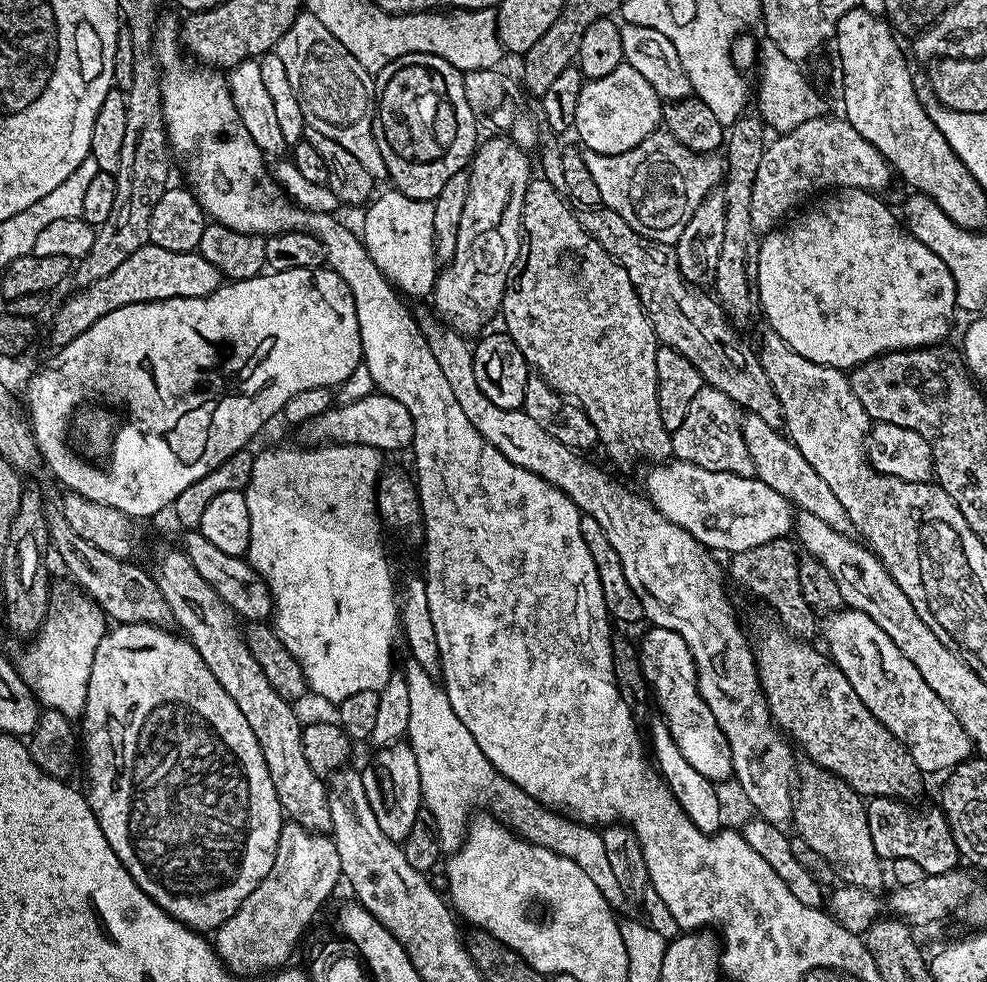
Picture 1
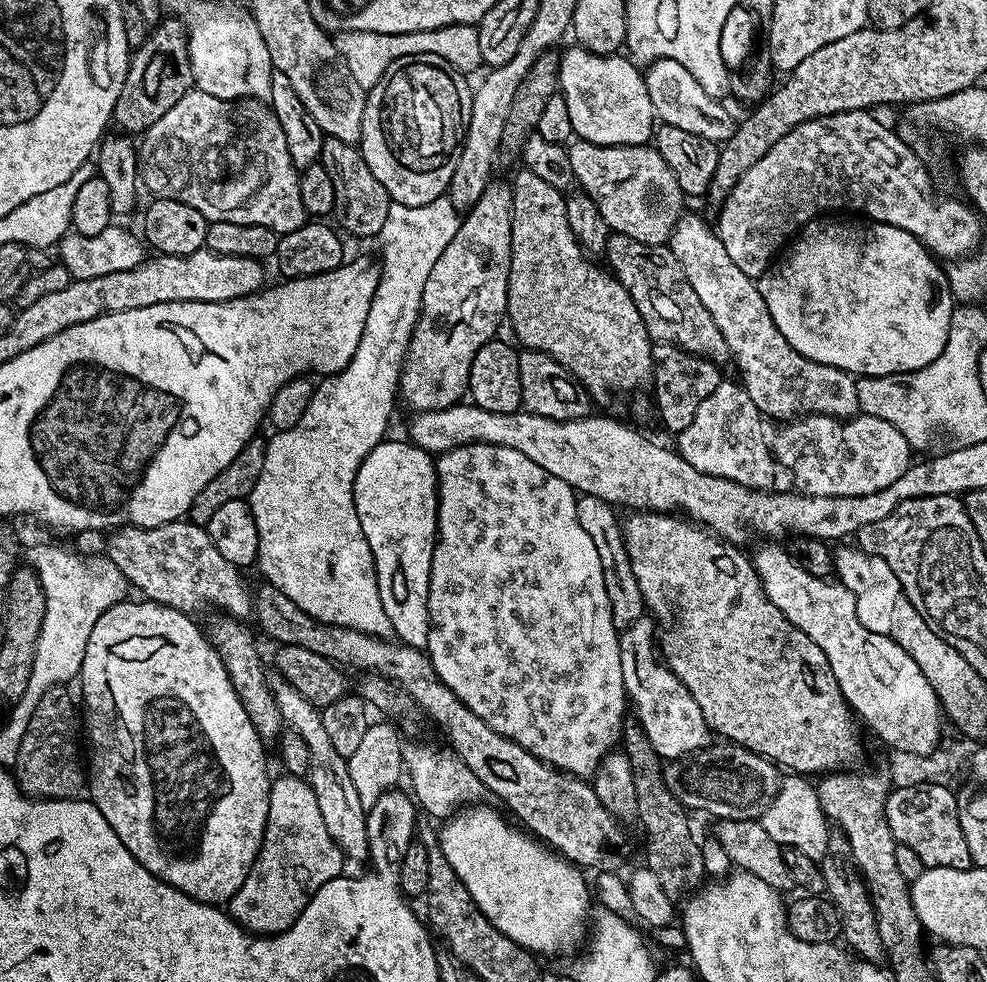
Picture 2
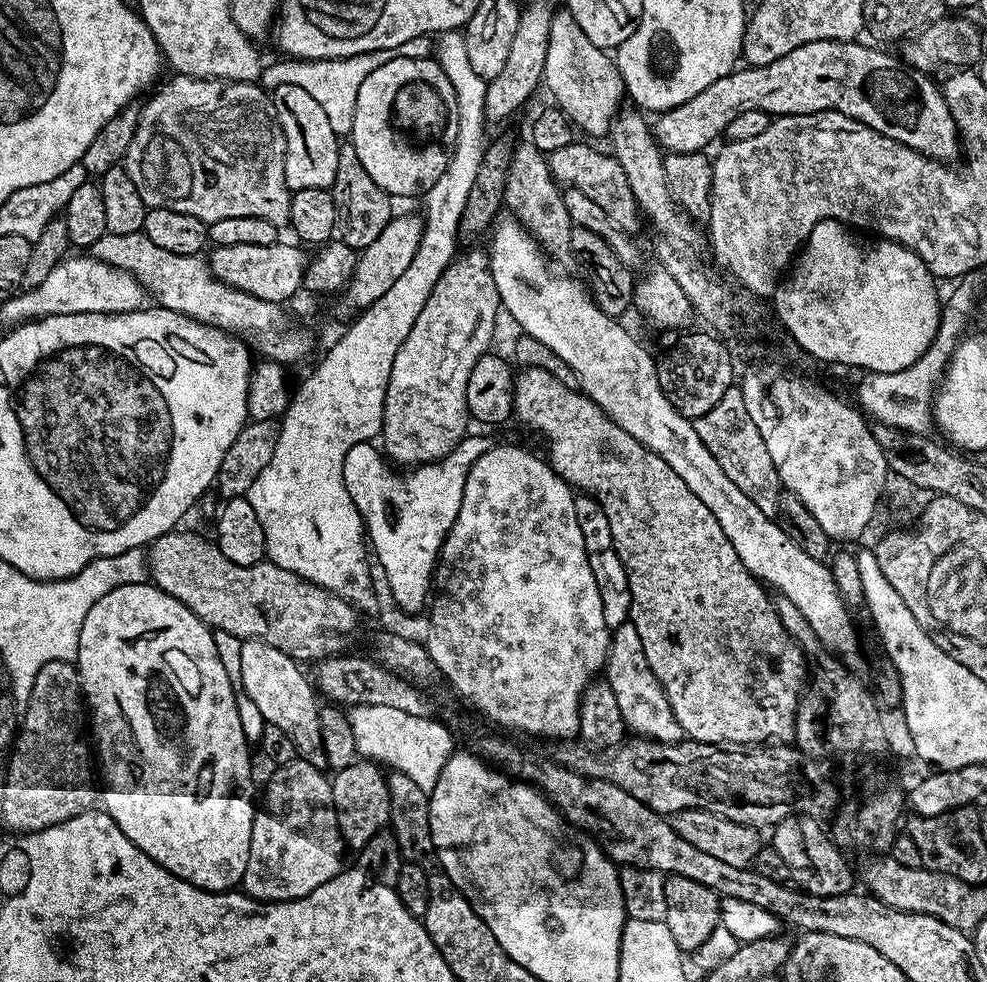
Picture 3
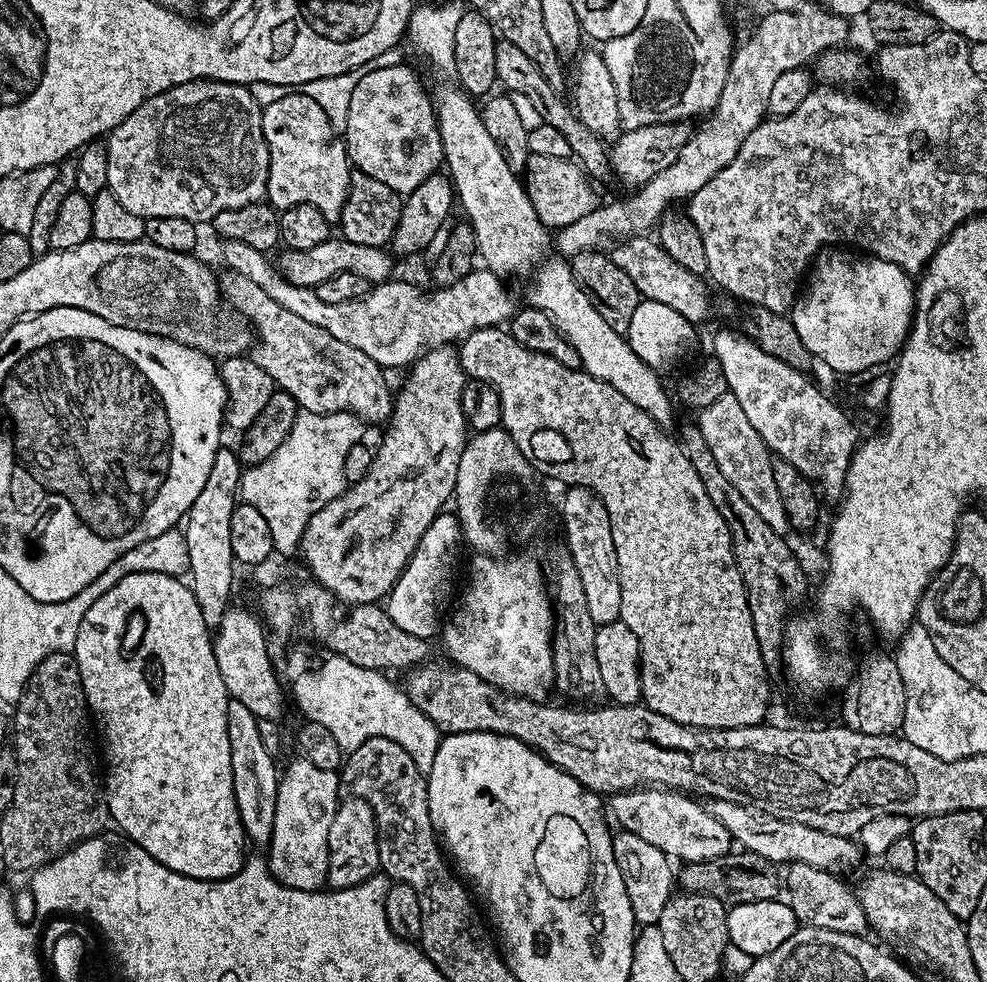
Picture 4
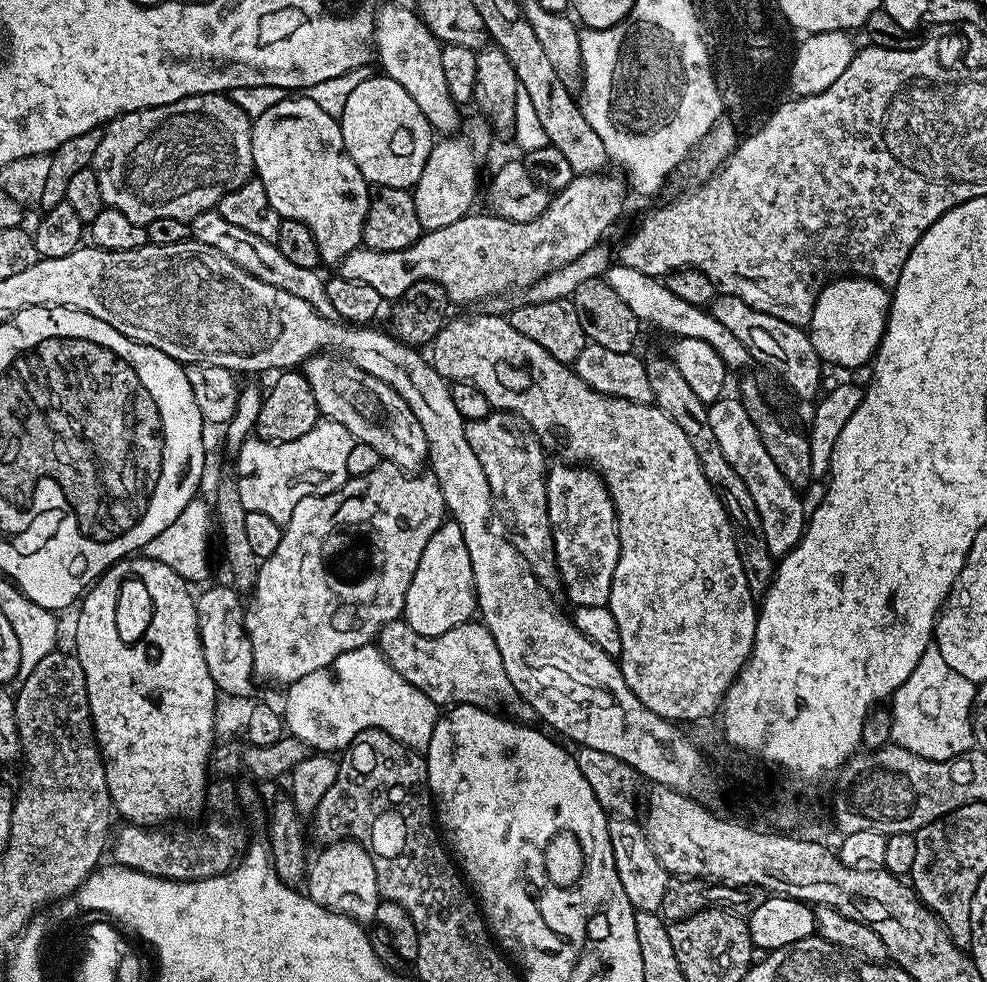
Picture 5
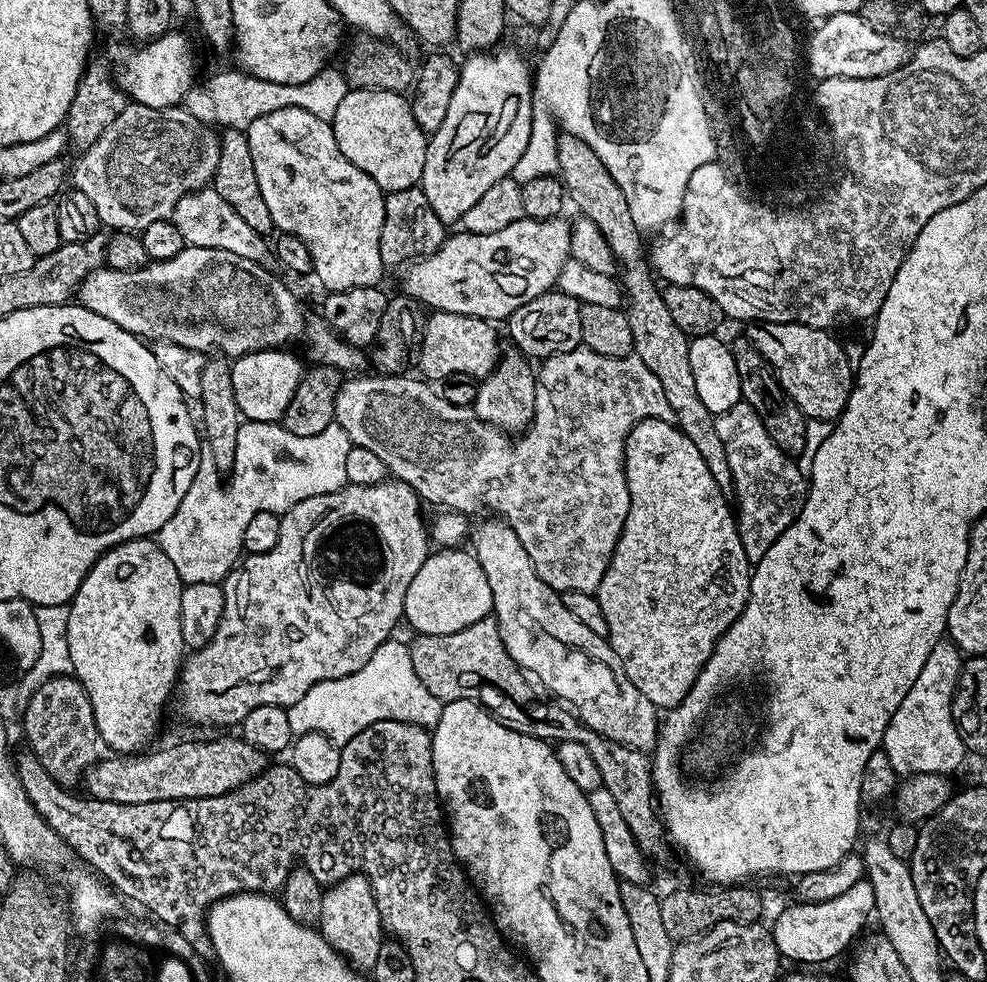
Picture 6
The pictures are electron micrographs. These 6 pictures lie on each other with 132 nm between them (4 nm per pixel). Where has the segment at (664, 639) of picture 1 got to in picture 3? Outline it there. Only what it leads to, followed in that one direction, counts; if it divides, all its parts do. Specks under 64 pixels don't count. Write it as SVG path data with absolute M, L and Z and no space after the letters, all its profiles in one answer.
M629 622L611 629L611 634L606 679L610 690L614 690L614 698L618 698L618 710L622 710L625 725L631 731L633 728L637 737L657 740L660 744L679 744L682 739L680 727L670 710L670 702L658 678L650 670L650 662L646 662L638 630L634 630L634 626Z

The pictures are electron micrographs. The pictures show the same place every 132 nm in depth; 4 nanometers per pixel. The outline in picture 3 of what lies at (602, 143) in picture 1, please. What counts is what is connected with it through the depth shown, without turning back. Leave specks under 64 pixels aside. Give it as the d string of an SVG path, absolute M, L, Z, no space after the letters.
M556 10L552 14L542 84L556 99L553 100L555 107L588 136L607 137L621 111L620 103L626 100L624 79L620 77L613 57L605 49L594 46L594 42L582 34L582 26L578 26L566 10Z

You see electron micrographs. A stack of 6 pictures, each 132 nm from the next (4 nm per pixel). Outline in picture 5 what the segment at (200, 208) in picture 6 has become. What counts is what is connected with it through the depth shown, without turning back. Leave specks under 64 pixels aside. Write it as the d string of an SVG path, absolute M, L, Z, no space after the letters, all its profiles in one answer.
M219 211L203 212L190 221L191 239L202 242L206 246L214 246L226 258L230 258L242 270L254 274L254 278L262 278L262 282L270 282L270 286L278 286L278 290L286 290L286 294L294 294L294 298L302 298L302 302L310 302L318 314L329 318L336 316L334 306L330 306L330 298L326 298L325 277L319 276L321 273L315 268L298 266L295 262L290 262L278 250L275 244L262 242L262 238L254 238L254 234L249 234L247 230L242 230L226 218L220 216Z

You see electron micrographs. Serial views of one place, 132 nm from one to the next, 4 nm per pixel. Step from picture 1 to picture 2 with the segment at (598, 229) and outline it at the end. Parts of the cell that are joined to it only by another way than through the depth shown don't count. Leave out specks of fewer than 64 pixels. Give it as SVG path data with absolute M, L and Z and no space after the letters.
M612 232L608 237L607 256L607 267L628 291L630 298L634 298L634 306L638 306L638 314L642 314L642 322L653 341L673 344L721 366L729 363L726 338L722 338L722 330L714 326L710 310L706 310L698 294L694 294L694 286L690 286L671 247L638 242L638 238L626 238L626 234Z

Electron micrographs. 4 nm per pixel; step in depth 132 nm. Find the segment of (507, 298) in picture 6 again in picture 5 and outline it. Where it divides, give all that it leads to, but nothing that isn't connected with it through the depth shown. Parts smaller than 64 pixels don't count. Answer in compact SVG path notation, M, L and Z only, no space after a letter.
M620 174L608 175L573 175L570 183L549 199L547 210L530 222L516 224L513 220L503 220L501 216L469 214L458 218L458 222L450 222L450 226L424 232L410 247L402 250L379 252L361 246L346 254L346 258L340 261L338 274L354 282L366 282L366 286L378 290L378 294L382 294L386 302L395 302L399 296L406 294L406 290L410 290L410 286L414 286L414 282L423 280L442 285L453 305L472 304L475 300L487 301L489 298L499 297L504 294L500 292L508 292L511 288L527 289L548 272L574 262L574 258L586 254L586 250L597 247L604 231L623 214L624 199L630 196L625 177Z

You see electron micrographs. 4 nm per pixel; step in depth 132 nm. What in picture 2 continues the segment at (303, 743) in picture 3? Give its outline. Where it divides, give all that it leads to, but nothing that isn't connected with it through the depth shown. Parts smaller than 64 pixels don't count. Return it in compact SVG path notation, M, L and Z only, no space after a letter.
M278 674L271 677L270 687L280 711L281 721L286 722L291 731L302 734L302 742L306 742L306 750L310 750L310 766L306 779L314 790L314 798L318 798L318 810L322 810L322 818L326 818L326 830L330 830L330 838L334 838L334 842L349 861L367 861L369 855L366 810L358 802L347 759L334 750L333 743L326 734L321 709L306 702L306 698L302 698L302 694L298 694L298 690L294 690L294 686L290 686Z

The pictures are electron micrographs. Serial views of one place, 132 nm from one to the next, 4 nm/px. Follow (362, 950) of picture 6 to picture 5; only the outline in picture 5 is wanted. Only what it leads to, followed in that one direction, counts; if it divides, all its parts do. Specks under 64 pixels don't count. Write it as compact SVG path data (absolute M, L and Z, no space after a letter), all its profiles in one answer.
M356 838L333 840L321 848L324 849L317 856L315 853L307 870L306 894L326 910L370 922L382 899L371 852Z

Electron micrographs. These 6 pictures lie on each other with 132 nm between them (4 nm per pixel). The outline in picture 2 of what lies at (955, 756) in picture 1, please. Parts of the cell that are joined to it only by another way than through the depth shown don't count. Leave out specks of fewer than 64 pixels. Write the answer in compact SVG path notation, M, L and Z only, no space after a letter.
M764 542L760 549L757 550L756 556L751 557L753 566L756 568L758 578L764 587L764 593L770 598L770 602L774 602L774 606L778 606L778 610L782 610L782 614L794 626L798 626L798 630L802 630L806 634L806 638L810 638L810 642L818 642L818 647L821 648L822 654L826 654L826 662L830 662L830 670L834 670L834 678L838 678L838 686L840 693L844 696L844 701L848 703L849 708L861 721L864 720L872 727L872 732L884 744L889 744L889 749L895 751L909 751L910 754L918 754L922 756L930 755L937 748L941 747L940 740L940 718L942 720L942 709L940 700L936 697L936 691L930 686L928 679L922 674L922 670L918 666L918 662L914 662L914 658L910 654L906 654L906 650L902 650L902 646L898 646L889 638L883 636L880 632L871 632L866 630L866 626L862 626L862 622L858 622L858 614L856 613L856 599L854 594L850 594L850 590L846 590L846 586L841 584L835 578L825 578L823 576L815 576L806 570L802 570L802 566L798 566L798 562L794 562L794 558L788 552L787 547L781 546L776 542Z

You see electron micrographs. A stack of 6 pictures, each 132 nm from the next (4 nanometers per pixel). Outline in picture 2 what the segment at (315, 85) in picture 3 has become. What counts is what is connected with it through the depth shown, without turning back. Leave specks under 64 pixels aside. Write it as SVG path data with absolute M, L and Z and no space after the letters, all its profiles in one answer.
M451 24L410 34L338 32L335 33L334 39L340 57L346 62L354 82L358 82L358 86L362 86L365 90L374 87L378 78L386 74L386 66L390 66L390 62L414 54L438 54L438 58L450 62L450 66L465 74L472 74L472 71L482 64L482 50L478 50L478 28L474 24Z

